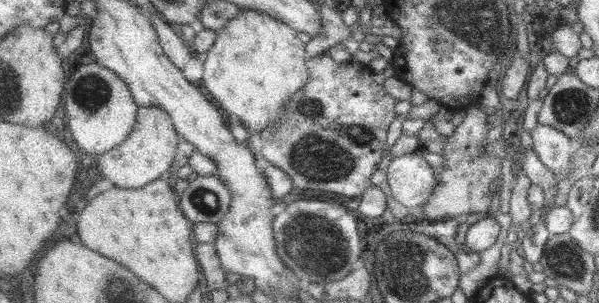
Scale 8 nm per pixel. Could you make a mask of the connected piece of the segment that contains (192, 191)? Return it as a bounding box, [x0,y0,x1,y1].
[179,175,230,225]

